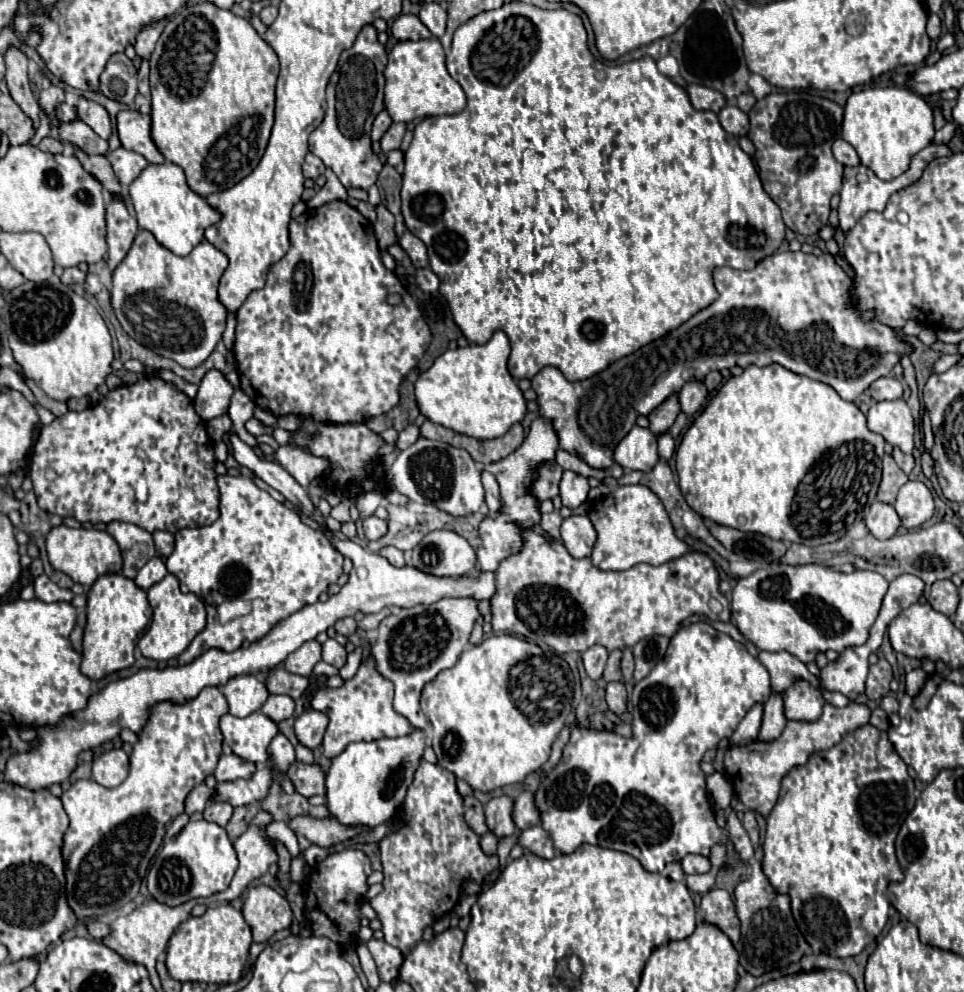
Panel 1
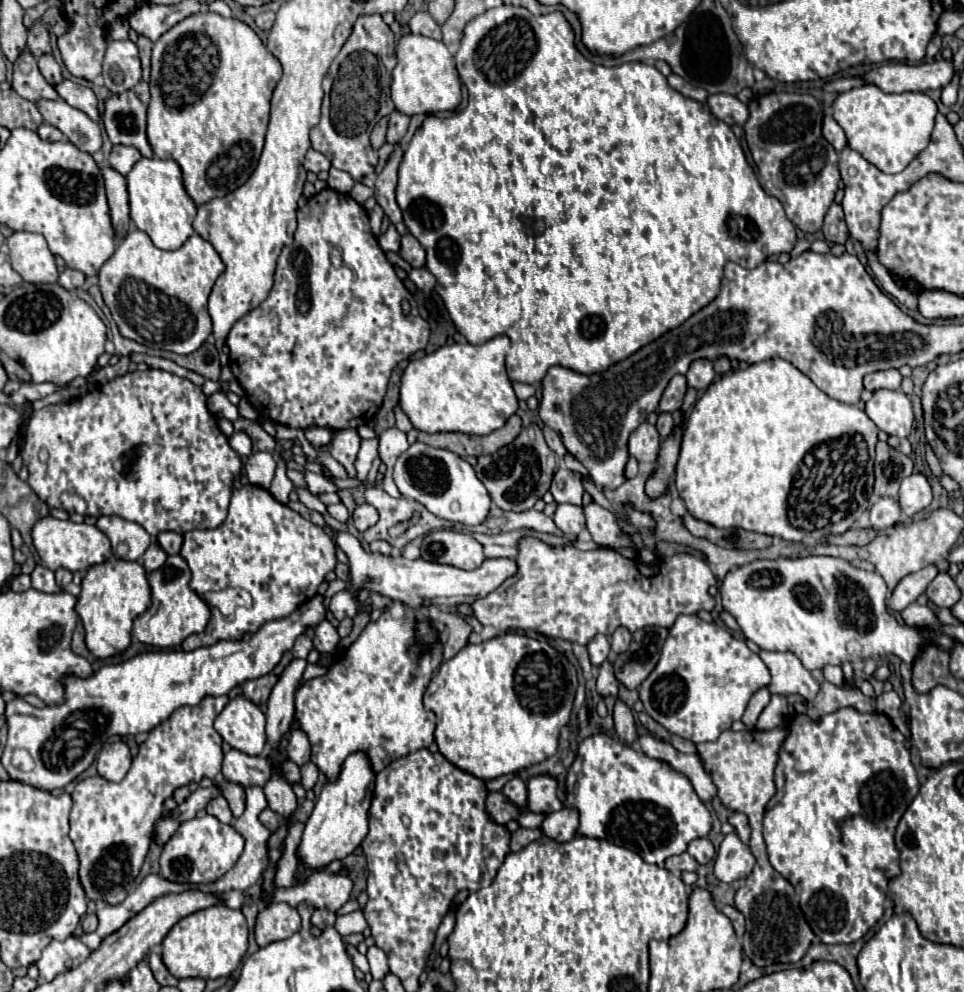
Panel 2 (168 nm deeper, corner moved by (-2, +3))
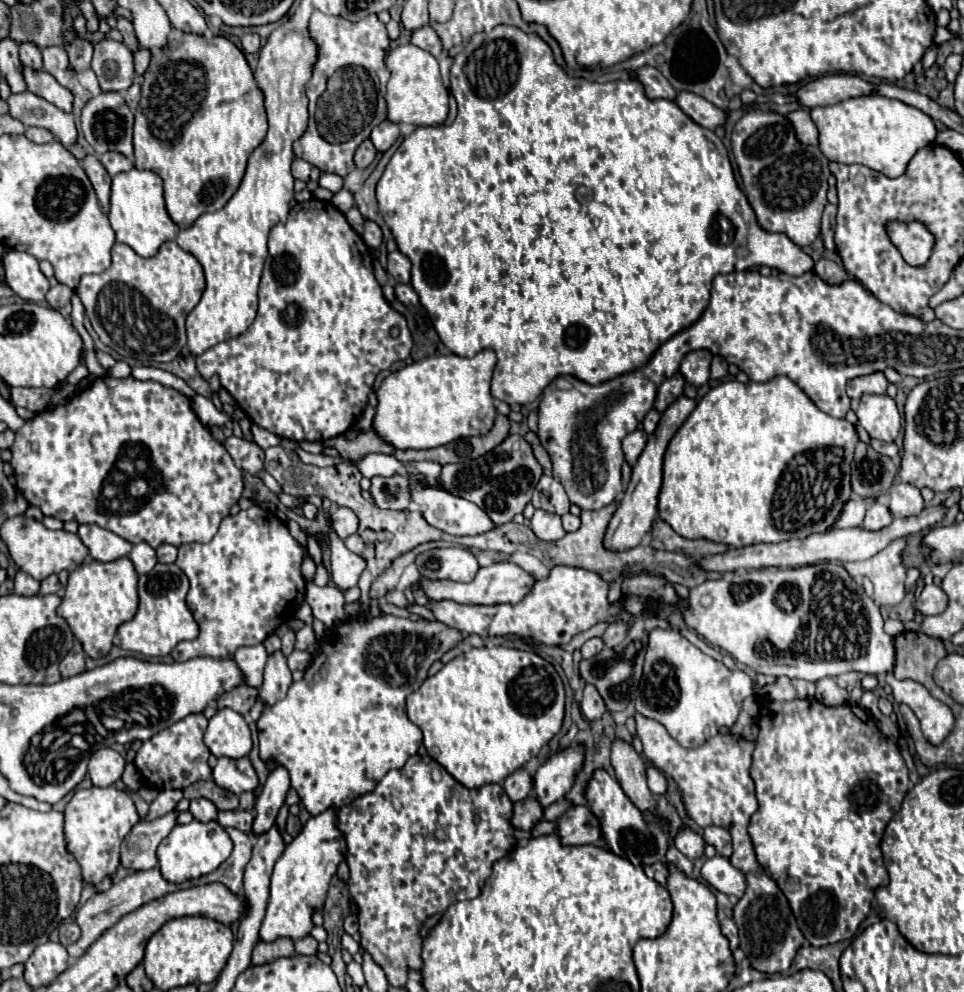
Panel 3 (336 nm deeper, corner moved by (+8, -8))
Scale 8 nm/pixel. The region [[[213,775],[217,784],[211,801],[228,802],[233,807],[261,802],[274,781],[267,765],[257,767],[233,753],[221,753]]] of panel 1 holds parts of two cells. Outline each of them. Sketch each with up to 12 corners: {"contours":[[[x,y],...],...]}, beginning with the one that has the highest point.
{"contours":[[[221,753],[217,783],[251,779],[257,765],[236,754]],[[265,765],[251,779],[219,782],[211,801],[259,803],[273,784]]]}

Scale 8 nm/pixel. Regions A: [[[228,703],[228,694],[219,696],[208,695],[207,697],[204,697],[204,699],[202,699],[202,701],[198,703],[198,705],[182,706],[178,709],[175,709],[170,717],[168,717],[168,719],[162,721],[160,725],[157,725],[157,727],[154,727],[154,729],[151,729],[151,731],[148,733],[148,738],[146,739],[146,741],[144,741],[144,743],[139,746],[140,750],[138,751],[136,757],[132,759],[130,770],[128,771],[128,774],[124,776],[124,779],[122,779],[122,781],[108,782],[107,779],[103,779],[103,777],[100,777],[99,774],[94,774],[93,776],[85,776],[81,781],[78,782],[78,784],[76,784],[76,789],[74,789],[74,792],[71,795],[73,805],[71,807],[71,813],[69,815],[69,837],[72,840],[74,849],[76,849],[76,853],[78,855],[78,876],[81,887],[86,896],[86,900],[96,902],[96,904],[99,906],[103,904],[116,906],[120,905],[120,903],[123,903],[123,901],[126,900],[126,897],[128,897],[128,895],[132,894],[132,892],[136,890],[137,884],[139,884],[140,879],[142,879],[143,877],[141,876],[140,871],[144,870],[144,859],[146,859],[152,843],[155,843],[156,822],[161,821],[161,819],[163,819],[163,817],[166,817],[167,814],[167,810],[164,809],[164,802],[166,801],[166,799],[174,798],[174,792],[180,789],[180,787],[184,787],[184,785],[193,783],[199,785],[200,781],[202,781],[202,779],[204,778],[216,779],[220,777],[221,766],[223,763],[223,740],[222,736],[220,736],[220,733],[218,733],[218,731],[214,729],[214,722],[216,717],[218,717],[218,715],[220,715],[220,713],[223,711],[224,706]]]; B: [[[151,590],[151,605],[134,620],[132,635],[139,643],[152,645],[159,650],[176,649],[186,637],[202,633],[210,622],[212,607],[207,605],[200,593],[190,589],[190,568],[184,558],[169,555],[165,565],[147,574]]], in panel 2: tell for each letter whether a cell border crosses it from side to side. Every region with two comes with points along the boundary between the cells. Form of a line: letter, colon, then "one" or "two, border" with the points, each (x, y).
A: one
B: one

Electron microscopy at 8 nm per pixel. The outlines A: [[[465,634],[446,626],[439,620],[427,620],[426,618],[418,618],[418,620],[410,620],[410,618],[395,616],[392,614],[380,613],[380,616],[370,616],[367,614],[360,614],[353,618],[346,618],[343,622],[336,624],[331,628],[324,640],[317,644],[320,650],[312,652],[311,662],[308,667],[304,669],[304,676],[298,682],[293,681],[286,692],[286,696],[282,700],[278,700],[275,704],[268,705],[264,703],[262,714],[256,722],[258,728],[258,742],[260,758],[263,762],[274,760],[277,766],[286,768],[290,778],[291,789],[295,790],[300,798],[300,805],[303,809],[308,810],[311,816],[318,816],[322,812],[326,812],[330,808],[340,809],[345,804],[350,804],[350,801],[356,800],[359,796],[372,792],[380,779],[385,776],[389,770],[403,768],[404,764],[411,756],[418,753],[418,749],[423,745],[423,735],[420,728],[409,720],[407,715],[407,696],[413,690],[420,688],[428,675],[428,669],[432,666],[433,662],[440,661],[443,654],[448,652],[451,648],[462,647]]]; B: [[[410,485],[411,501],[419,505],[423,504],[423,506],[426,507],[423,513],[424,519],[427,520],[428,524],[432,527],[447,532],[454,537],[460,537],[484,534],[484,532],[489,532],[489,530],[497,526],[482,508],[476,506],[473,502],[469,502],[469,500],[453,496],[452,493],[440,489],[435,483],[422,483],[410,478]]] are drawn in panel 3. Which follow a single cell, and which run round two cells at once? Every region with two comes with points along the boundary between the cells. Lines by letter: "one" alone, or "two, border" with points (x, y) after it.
A: one
B: one

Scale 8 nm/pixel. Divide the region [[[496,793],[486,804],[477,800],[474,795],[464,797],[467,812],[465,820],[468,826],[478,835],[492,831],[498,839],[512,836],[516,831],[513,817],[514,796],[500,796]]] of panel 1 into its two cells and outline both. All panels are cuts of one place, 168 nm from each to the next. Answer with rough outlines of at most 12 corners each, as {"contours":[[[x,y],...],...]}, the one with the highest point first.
{"contours":[[[496,793],[484,807],[488,829],[498,836],[516,831],[514,796]],[[474,795],[464,797],[465,820],[478,835],[490,833],[485,804]]]}

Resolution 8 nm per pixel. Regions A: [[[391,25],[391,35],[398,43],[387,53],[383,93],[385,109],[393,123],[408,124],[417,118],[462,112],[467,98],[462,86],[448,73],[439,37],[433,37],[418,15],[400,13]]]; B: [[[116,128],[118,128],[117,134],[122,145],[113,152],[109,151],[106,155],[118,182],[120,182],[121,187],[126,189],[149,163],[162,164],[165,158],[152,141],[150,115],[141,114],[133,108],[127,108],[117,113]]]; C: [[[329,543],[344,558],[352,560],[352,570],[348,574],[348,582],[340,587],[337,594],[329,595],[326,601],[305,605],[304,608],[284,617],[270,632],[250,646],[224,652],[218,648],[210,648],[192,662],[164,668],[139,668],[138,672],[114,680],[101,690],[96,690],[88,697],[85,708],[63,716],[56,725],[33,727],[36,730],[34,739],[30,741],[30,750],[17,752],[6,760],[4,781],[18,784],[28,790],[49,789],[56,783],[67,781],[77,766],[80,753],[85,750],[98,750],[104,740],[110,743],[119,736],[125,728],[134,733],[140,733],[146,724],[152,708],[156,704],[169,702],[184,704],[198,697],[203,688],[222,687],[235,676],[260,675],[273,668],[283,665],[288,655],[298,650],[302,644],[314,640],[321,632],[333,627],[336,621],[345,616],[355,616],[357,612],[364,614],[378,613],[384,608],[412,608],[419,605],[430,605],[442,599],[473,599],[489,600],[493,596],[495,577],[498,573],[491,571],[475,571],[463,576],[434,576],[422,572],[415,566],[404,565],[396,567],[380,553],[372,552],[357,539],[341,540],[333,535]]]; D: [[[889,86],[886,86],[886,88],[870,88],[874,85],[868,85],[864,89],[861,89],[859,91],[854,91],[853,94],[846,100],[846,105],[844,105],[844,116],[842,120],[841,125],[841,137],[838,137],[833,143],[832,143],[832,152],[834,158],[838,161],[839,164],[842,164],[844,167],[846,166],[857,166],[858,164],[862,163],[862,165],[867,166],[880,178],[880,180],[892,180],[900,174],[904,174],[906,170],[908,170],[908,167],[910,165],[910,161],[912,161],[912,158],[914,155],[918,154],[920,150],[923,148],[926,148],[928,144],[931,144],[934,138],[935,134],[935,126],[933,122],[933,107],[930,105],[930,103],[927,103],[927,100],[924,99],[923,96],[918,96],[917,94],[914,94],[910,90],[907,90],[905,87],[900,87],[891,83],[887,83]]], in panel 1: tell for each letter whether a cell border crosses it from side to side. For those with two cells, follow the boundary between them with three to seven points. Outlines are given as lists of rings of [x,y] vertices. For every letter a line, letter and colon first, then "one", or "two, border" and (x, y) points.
A: two, border (433, 37), (415, 40), (398, 41)
B: two, border (121, 147), (123, 146), (140, 153), (149, 162)
C: one
D: two, border (840, 137), (857, 153), (860, 162)

